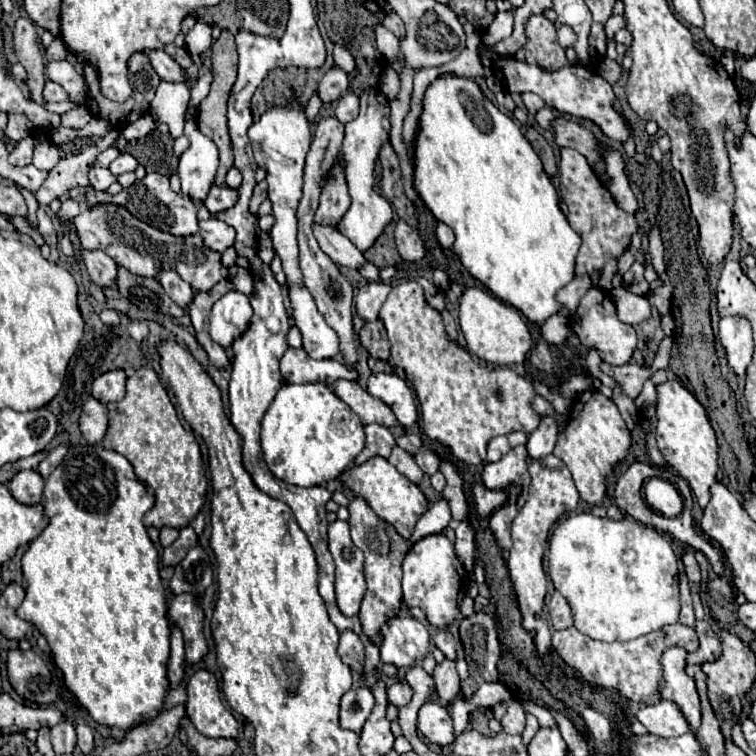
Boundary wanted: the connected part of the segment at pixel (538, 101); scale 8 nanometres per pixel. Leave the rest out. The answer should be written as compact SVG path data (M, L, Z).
M521 93L521 97L523 97L523 103L525 103L525 107L527 107L527 111L529 111L529 117L533 119L535 117L535 113L545 105L543 103L543 99L539 97L539 95L535 95L535 93Z

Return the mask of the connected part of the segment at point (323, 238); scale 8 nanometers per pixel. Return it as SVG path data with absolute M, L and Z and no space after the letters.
M315 225L315 237L319 241L319 247L337 263L349 269L361 269L367 259L363 257L363 253L339 231L335 231L335 227L321 227Z

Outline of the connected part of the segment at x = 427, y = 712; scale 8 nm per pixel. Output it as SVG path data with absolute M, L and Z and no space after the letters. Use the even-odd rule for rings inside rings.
M427 701L419 709L417 729L431 743L437 743L441 747L449 747L455 741L455 737L453 737L453 719L451 719L449 711L443 705L433 703L433 701Z

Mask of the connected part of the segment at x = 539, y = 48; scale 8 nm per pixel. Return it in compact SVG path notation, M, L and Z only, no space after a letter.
M531 15L525 23L527 43L515 53L515 59L535 63L545 71L557 71L569 65L565 49L557 43L555 25L543 15Z

